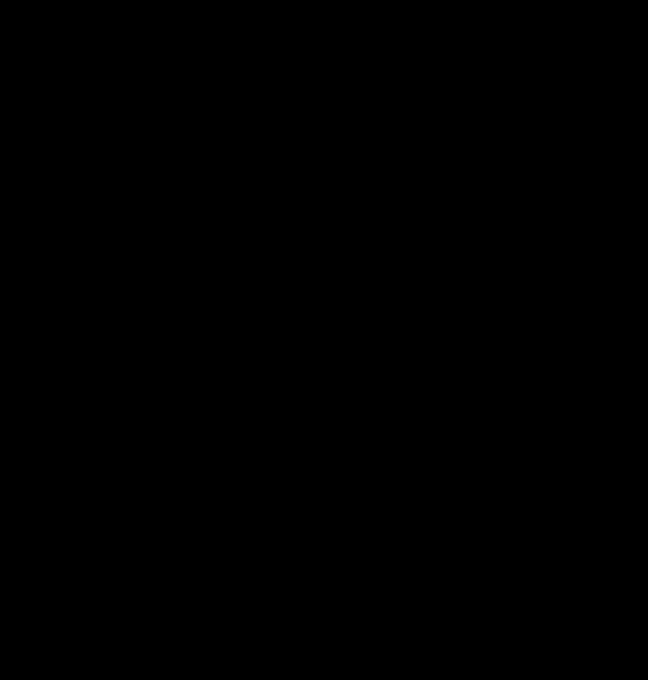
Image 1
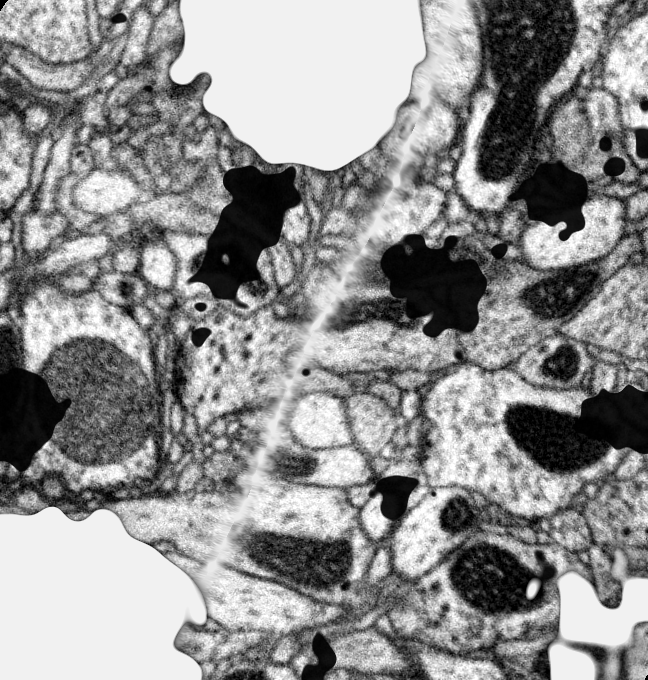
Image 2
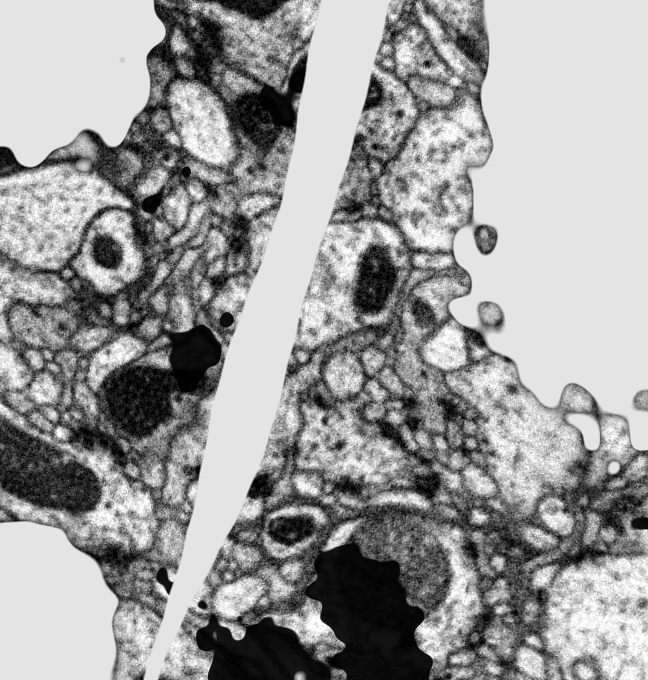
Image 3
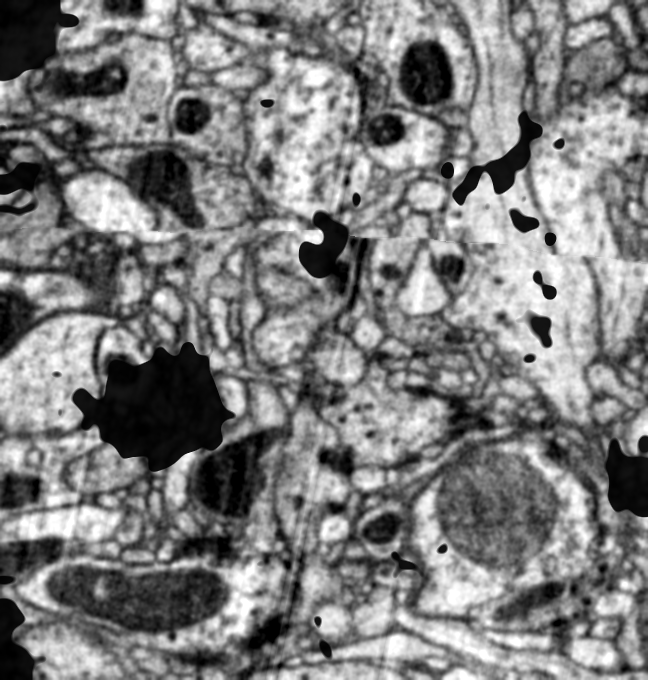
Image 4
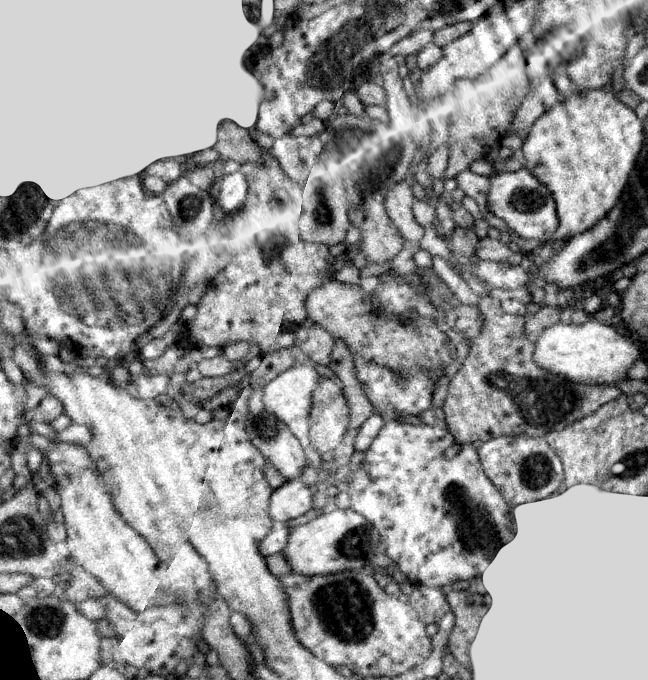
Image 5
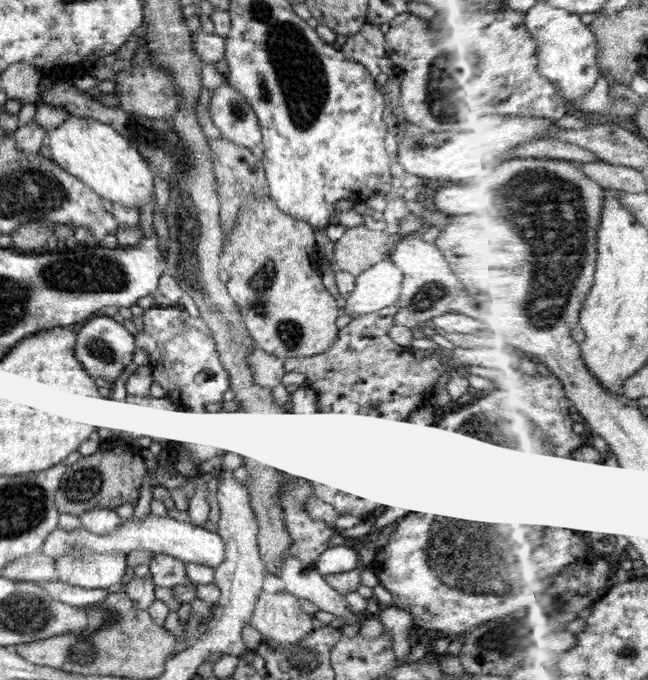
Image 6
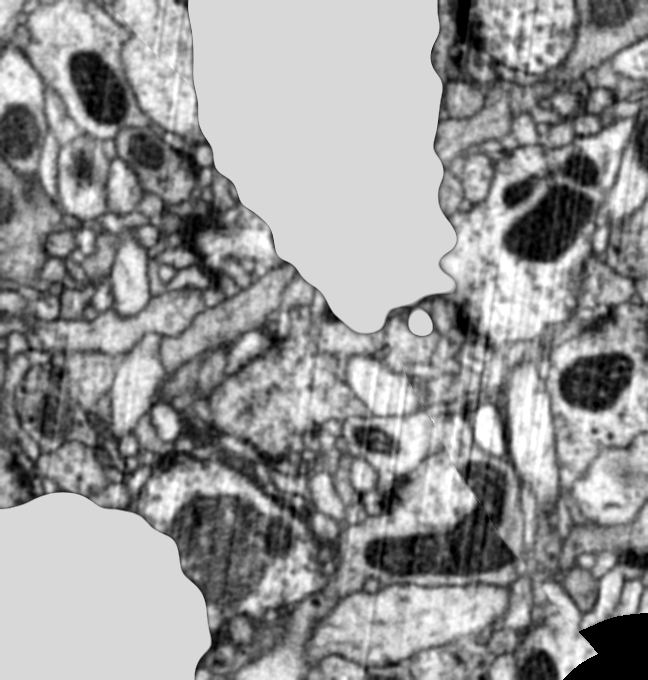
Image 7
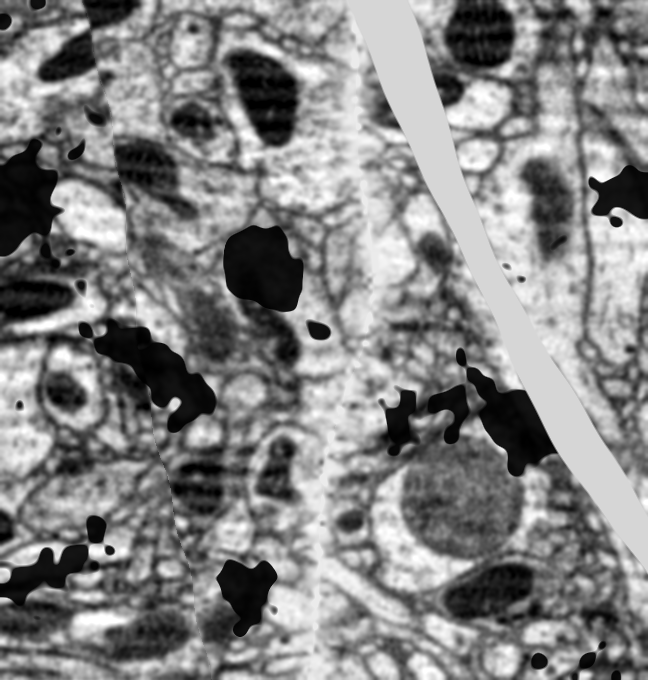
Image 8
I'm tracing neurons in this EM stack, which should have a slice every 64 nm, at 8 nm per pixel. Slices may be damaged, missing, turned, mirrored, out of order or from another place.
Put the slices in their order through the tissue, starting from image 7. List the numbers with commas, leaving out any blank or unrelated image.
7, 6, 2, 8, 5, 4, 3

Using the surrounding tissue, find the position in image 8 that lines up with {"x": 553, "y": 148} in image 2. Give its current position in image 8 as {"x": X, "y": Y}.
{"x": 18, "y": 258}

